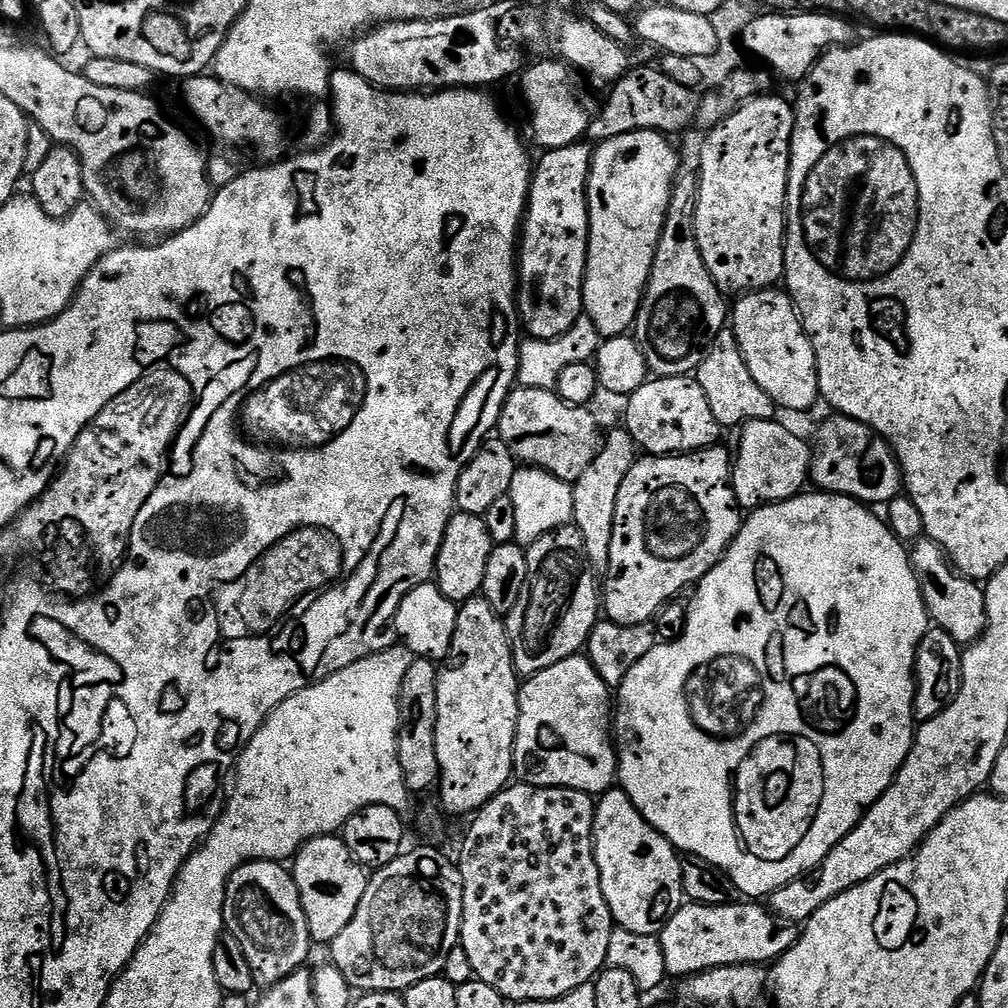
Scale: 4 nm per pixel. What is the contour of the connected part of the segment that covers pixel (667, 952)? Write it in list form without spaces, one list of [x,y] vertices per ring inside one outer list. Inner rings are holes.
[[[741,902],[738,904],[723,904],[722,906],[710,906],[709,904],[685,903],[670,918],[668,925],[660,933],[660,945],[662,954],[666,958],[666,970],[668,976],[680,976],[687,978],[696,976],[700,972],[708,972],[712,968],[729,968],[735,964],[767,965],[769,962],[779,960],[786,950],[790,950],[796,944],[798,935],[797,925],[788,920],[781,920],[760,902]]]

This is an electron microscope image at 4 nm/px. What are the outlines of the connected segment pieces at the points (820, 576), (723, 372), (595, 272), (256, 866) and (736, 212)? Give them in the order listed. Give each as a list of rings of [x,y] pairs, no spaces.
[[[808,490],[808,491],[805,491],[805,492],[804,492],[804,493],[803,493],[803,494],[801,494],[801,495],[798,495],[798,496],[792,496],[792,497],[791,497],[791,498],[790,498],[790,499],[789,499],[789,500],[783,500],[783,501],[782,501],[782,502],[778,502],[778,503],[777,503],[777,504],[763,504],[763,505],[762,505],[762,506],[761,506],[761,507],[760,507],[760,508],[754,508],[754,509],[751,509],[751,511],[749,511],[749,512],[748,512],[748,513],[747,513],[747,515],[745,515],[745,516],[744,516],[744,517],[743,517],[743,520],[742,520],[742,523],[741,523],[741,526],[740,526],[740,529],[739,529],[739,530],[738,530],[738,534],[737,534],[737,535],[736,535],[736,537],[734,537],[734,538],[733,538],[733,540],[732,540],[732,545],[730,545],[730,547],[729,547],[729,548],[727,548],[727,550],[725,550],[725,552],[724,552],[724,557],[723,557],[723,558],[722,558],[722,559],[720,559],[720,560],[719,560],[719,561],[718,561],[718,562],[717,562],[717,563],[716,563],[716,564],[715,564],[715,566],[714,566],[714,567],[712,567],[712,569],[711,569],[711,570],[710,570],[710,571],[709,571],[709,572],[707,572],[707,574],[706,574],[706,575],[705,575],[705,576],[704,576],[704,577],[703,577],[703,578],[701,578],[701,580],[700,580],[700,583],[699,583],[699,584],[697,584],[697,585],[695,585],[695,588],[694,588],[694,591],[693,591],[693,592],[692,592],[692,593],[691,593],[691,595],[692,595],[692,594],[693,594],[693,596],[692,596],[692,600],[693,600],[693,604],[692,604],[692,605],[690,605],[690,606],[689,606],[689,608],[688,608],[688,621],[686,621],[686,622],[685,622],[685,624],[684,624],[684,633],[682,633],[682,634],[681,634],[681,636],[680,636],[680,637],[678,637],[678,638],[677,638],[677,640],[672,640],[672,641],[670,641],[670,642],[669,642],[669,644],[664,644],[664,642],[660,642],[660,643],[657,643],[657,646],[656,646],[656,648],[655,648],[655,649],[654,649],[654,650],[650,650],[650,654],[646,654],[646,658],[642,658],[642,662],[638,662],[638,663],[637,663],[637,664],[635,664],[635,665],[634,665],[634,667],[633,667],[633,668],[632,668],[632,669],[631,669],[631,670],[630,670],[630,674],[626,674],[626,678],[625,678],[625,679],[624,679],[624,680],[623,680],[623,682],[621,682],[621,683],[620,683],[620,687],[619,687],[619,689],[618,689],[618,691],[617,691],[617,692],[616,692],[616,693],[615,693],[615,696],[614,696],[614,743],[615,743],[615,745],[616,745],[616,747],[617,747],[617,749],[618,749],[618,784],[619,784],[619,787],[620,787],[620,788],[621,788],[621,789],[622,789],[622,790],[623,790],[623,791],[624,791],[624,793],[625,793],[625,794],[627,794],[627,795],[628,795],[628,797],[629,797],[629,798],[630,798],[630,802],[634,802],[634,806],[635,806],[635,807],[636,807],[636,809],[638,809],[638,811],[640,811],[640,813],[641,813],[641,814],[642,814],[642,818],[646,818],[646,822],[647,822],[647,823],[648,823],[648,825],[650,825],[650,827],[652,827],[652,828],[657,828],[657,830],[658,830],[658,831],[659,831],[659,832],[661,832],[661,834],[663,834],[663,836],[665,836],[665,838],[667,838],[667,839],[668,839],[668,841],[670,841],[670,842],[671,842],[671,844],[672,844],[672,847],[673,847],[673,848],[675,848],[675,849],[676,849],[676,851],[677,851],[677,852],[679,852],[679,853],[681,853],[681,854],[687,854],[687,855],[689,855],[689,856],[697,856],[697,857],[698,857],[698,858],[706,858],[706,862],[714,862],[714,866],[718,866],[718,870],[722,870],[722,871],[723,871],[723,872],[725,872],[725,873],[726,873],[726,875],[727,875],[727,876],[728,876],[728,877],[729,877],[729,878],[730,878],[730,882],[734,882],[734,886],[738,886],[738,890],[739,890],[739,891],[740,891],[740,895],[741,895],[741,897],[744,897],[744,898],[768,898],[768,897],[771,897],[771,895],[772,895],[772,893],[774,893],[774,892],[776,892],[776,891],[778,891],[778,890],[779,890],[779,889],[780,889],[780,888],[781,888],[781,887],[782,887],[782,886],[786,886],[786,885],[787,885],[787,884],[789,884],[789,882],[790,882],[790,881],[791,881],[791,880],[797,880],[797,878],[798,878],[798,877],[799,877],[799,876],[802,876],[802,875],[805,875],[805,874],[807,874],[807,873],[809,873],[809,872],[811,872],[811,871],[813,871],[813,870],[815,870],[815,869],[817,869],[817,868],[819,868],[819,867],[820,867],[820,863],[821,863],[821,862],[823,862],[823,860],[825,860],[825,858],[827,858],[827,857],[828,857],[828,855],[829,855],[829,854],[830,854],[830,850],[834,850],[834,846],[838,846],[838,845],[839,845],[839,844],[841,844],[841,843],[842,843],[842,842],[843,842],[843,841],[844,841],[844,839],[845,839],[845,838],[847,838],[847,837],[848,837],[848,836],[849,836],[849,835],[850,835],[850,834],[851,834],[851,833],[852,833],[852,831],[853,831],[853,830],[855,830],[855,828],[856,828],[856,825],[857,825],[857,824],[859,824],[859,823],[860,823],[860,819],[861,819],[861,818],[862,818],[862,817],[863,817],[863,816],[864,816],[864,814],[865,814],[865,812],[867,812],[867,811],[868,811],[868,809],[869,809],[869,808],[871,808],[871,806],[872,806],[872,804],[873,804],[873,803],[874,803],[874,802],[878,802],[878,798],[882,798],[882,794],[883,794],[883,793],[884,793],[884,791],[885,791],[885,790],[887,790],[887,788],[888,788],[888,787],[889,787],[889,786],[890,786],[890,785],[891,785],[891,784],[892,784],[892,783],[893,783],[893,782],[894,782],[894,778],[895,778],[895,777],[896,777],[896,775],[897,775],[897,774],[898,774],[898,770],[899,770],[899,769],[900,769],[900,768],[901,768],[901,767],[902,767],[902,765],[903,765],[903,764],[904,764],[904,763],[905,763],[905,762],[906,762],[906,758],[907,758],[907,757],[908,757],[908,755],[909,755],[909,754],[910,754],[910,750],[911,750],[911,749],[912,749],[912,741],[913,741],[913,739],[914,739],[914,729],[915,729],[915,728],[916,728],[916,727],[917,727],[917,724],[918,724],[918,721],[917,721],[917,719],[916,719],[916,717],[915,717],[915,715],[914,715],[914,713],[915,713],[915,710],[916,710],[916,651],[917,651],[917,650],[918,650],[918,646],[919,646],[919,645],[920,645],[920,643],[921,643],[921,642],[922,642],[922,638],[923,638],[923,637],[924,637],[924,636],[925,636],[925,635],[926,635],[926,633],[927,633],[927,632],[928,632],[928,629],[929,629],[929,627],[930,627],[930,617],[929,617],[929,614],[928,614],[928,607],[926,607],[926,606],[925,606],[925,604],[924,604],[924,595],[923,595],[923,594],[922,594],[922,590],[921,590],[921,589],[920,589],[920,583],[919,583],[919,582],[918,582],[918,578],[917,578],[917,577],[916,577],[916,575],[915,575],[915,574],[914,574],[914,570],[913,570],[913,569],[912,569],[912,558],[911,558],[911,555],[910,555],[910,552],[909,552],[909,549],[908,549],[908,548],[907,548],[907,547],[906,547],[906,544],[905,544],[905,541],[902,541],[902,540],[899,540],[899,538],[898,538],[898,537],[897,537],[897,536],[896,536],[896,535],[894,535],[894,533],[893,533],[893,532],[891,532],[891,530],[890,530],[890,529],[889,529],[889,528],[888,528],[888,525],[887,525],[887,523],[885,523],[885,521],[884,521],[884,520],[883,520],[883,519],[881,519],[881,517],[880,517],[880,520],[879,520],[879,518],[878,518],[878,517],[876,517],[876,516],[875,516],[875,514],[874,514],[874,513],[872,513],[872,512],[875,512],[875,511],[873,511],[873,509],[872,509],[872,508],[871,508],[871,507],[868,507],[868,506],[865,506],[865,505],[863,505],[863,504],[861,504],[861,503],[860,503],[860,501],[859,501],[859,500],[853,500],[853,499],[852,499],[852,497],[851,497],[851,496],[838,496],[838,495],[835,495],[835,494],[833,494],[833,493],[830,493],[830,492],[821,492],[821,491],[819,491],[819,490]]]
[[[731,330],[722,331],[718,334],[718,338],[714,338],[706,358],[696,369],[694,378],[702,386],[714,418],[725,429],[732,427],[735,429],[750,420],[771,420],[777,415],[776,403],[766,395],[762,386],[758,386],[758,382],[754,382],[742,358],[742,350],[738,346],[736,335]]]
[[[631,132],[630,134],[622,134],[618,138],[610,138],[603,141],[593,151],[592,169],[588,175],[588,217],[590,218],[590,226],[588,227],[588,265],[586,266],[586,274],[584,275],[583,315],[588,316],[590,322],[594,322],[594,326],[602,338],[625,335],[635,325],[636,316],[640,312],[640,304],[644,300],[644,290],[648,286],[650,270],[652,269],[654,254],[658,246],[658,238],[664,229],[666,210],[672,197],[672,185],[682,167],[682,160],[676,157],[676,152],[672,149],[672,144],[668,140],[671,139],[662,132]]]
[[[249,860],[228,879],[228,889],[224,895],[224,927],[238,942],[250,961],[250,970],[254,974],[254,985],[257,989],[267,990],[294,974],[309,962],[308,951],[314,948],[312,936],[308,932],[306,914],[298,894],[291,871],[283,863],[275,860]]]
[[[777,94],[755,96],[740,105],[726,122],[722,122],[716,128],[707,133],[704,145],[700,148],[700,160],[698,159],[698,175],[700,177],[700,189],[698,190],[698,206],[696,207],[696,237],[698,238],[698,250],[702,254],[702,262],[706,262],[706,270],[710,270],[710,278],[714,278],[716,285],[725,294],[743,294],[745,292],[759,292],[761,288],[771,288],[779,285],[784,279],[784,238],[786,235],[786,205],[788,202],[788,167],[792,161],[792,131],[796,121],[796,113],[793,105],[788,104]]]

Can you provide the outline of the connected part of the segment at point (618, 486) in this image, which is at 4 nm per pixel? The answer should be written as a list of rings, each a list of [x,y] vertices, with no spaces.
[[[617,426],[612,433],[603,437],[600,453],[586,466],[586,474],[572,484],[574,494],[574,526],[582,534],[582,542],[586,546],[588,560],[597,573],[604,574],[608,570],[610,558],[610,538],[614,538],[614,510],[618,506],[618,490],[622,490],[622,482],[626,474],[635,466],[638,449],[627,428]]]

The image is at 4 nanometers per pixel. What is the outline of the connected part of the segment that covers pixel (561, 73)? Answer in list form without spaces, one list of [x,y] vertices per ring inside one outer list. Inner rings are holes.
[[[559,58],[547,59],[540,60],[537,64],[529,63],[518,76],[520,92],[524,95],[525,106],[528,107],[532,140],[540,150],[581,143],[587,137],[594,115],[594,104],[592,108],[592,100],[584,89],[585,81],[581,73]]]

